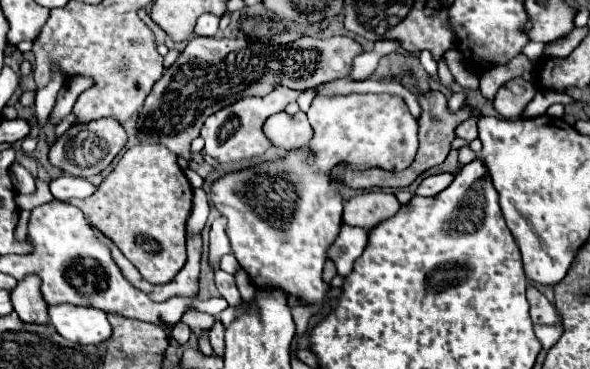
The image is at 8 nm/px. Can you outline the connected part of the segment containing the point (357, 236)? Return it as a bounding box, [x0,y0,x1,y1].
[329,224,369,276]

